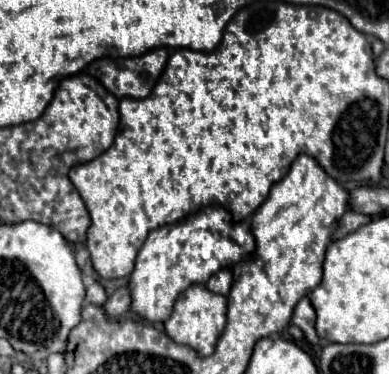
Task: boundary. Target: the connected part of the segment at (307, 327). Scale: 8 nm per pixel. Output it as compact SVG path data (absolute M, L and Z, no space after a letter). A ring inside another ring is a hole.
M307 295L297 303L297 307L293 311L293 323L305 333L309 343L317 343L319 341L319 337L315 333L315 309L313 309L313 305L311 305Z

